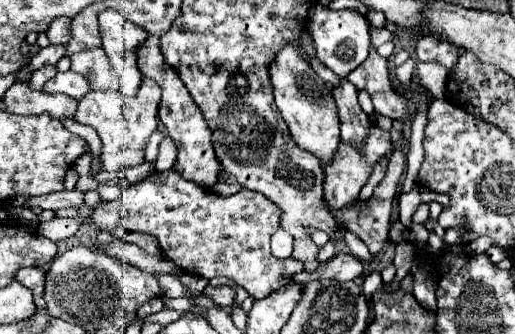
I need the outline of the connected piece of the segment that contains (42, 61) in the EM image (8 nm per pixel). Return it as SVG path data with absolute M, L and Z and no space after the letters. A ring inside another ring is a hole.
M48 45L46 49L40 49L40 51L32 57L30 65L26 65L26 67L22 69L22 73L18 73L18 81L28 79L30 73L32 73L34 69L40 69L42 65L58 63L58 61L64 57L64 51L66 51L66 45Z

